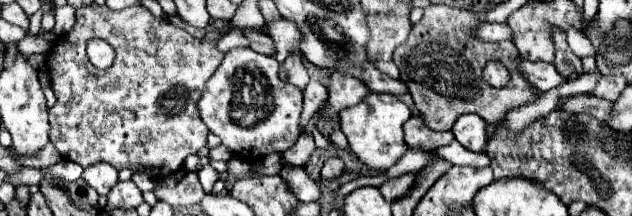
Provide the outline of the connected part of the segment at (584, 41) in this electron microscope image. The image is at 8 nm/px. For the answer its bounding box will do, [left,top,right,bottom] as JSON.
[568,28,596,58]

